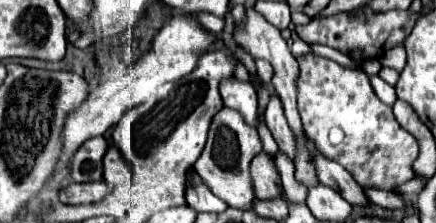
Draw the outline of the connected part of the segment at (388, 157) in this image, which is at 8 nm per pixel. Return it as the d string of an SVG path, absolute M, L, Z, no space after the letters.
M316 54L300 56L298 70L298 112L322 156L342 164L362 188L392 190L414 178L412 162L418 158L418 142L398 124L392 108L374 94L364 70L344 68Z

